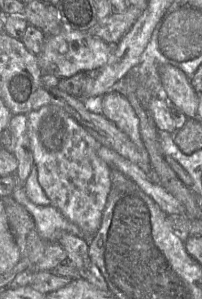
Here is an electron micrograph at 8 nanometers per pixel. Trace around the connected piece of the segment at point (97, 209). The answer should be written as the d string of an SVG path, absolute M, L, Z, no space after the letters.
M46 105L30 112L27 121L40 186L51 205L90 239L101 226L112 188L112 169L98 156L98 141L72 116L55 105Z

